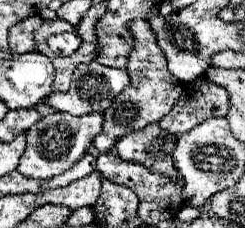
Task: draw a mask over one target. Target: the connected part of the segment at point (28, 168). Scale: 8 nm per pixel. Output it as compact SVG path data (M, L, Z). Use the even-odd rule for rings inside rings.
M56 111L42 117L30 131L26 131L26 149L24 155L20 157L18 171L34 179L50 179L68 171L76 161L80 161L82 155L86 155L94 137L102 131L102 123L104 123L102 113L88 113L82 117L74 117Z

